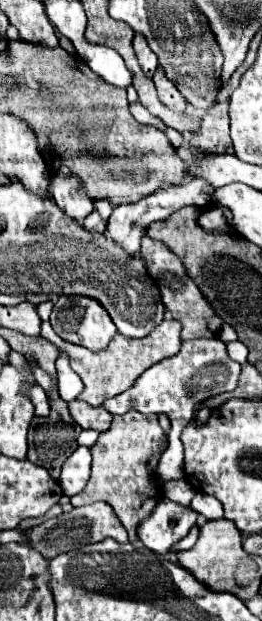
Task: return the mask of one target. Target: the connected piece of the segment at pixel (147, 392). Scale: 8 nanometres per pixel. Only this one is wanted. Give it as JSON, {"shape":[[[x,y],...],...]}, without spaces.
{"shape":[[[218,337],[182,341],[178,355],[172,355],[170,359],[162,359],[154,367],[146,369],[138,377],[134,387],[130,387],[128,391],[112,399],[106,399],[102,407],[112,415],[124,415],[128,411],[140,411],[146,415],[166,413],[170,417],[172,429],[168,433],[168,449],[162,453],[158,461],[158,473],[164,481],[182,479],[184,477],[184,451],[182,451],[182,441],[180,441],[182,427],[190,421],[190,417],[194,417],[198,401],[208,399],[212,395],[226,393],[226,391],[234,391],[238,371],[240,371],[240,365],[228,357],[226,345]]]}

